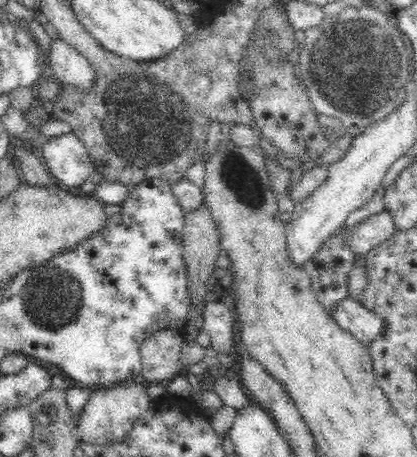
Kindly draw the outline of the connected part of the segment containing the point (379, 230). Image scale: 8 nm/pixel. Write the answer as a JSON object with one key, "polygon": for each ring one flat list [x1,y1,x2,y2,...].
{"polygon":[[385,209,381,214,371,215,351,227,349,234,345,236,344,244,353,253,363,255,388,240,393,232,395,232,393,219]]}

